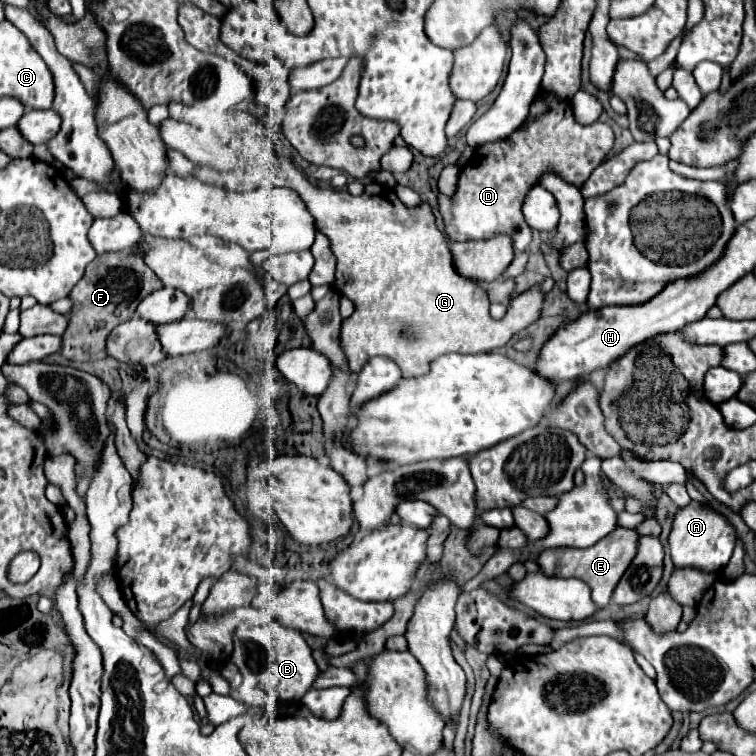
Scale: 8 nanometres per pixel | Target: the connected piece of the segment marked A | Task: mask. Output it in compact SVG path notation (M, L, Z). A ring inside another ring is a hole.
M691 500L685 508L679 508L673 520L673 530L669 534L669 548L675 566L697 566L707 572L717 572L727 566L735 550L737 532L733 524L709 504Z

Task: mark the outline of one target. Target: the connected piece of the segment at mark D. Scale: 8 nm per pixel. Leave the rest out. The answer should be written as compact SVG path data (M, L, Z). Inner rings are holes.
M537 96L525 124L527 126L521 126L509 138L477 148L461 168L457 192L451 198L437 198L449 240L487 240L507 234L513 238L513 250L523 252L531 242L531 230L521 216L521 200L525 198L525 192L529 192L529 188L539 182L539 176L549 170L579 188L613 148L611 126L601 122L589 126L579 124L573 116L571 102L567 100L545 104L545 100Z

